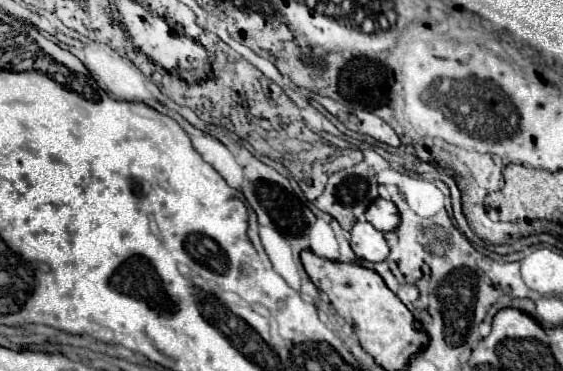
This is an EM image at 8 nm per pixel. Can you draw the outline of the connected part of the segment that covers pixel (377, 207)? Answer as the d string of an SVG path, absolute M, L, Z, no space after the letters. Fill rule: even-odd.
M380 197L368 207L366 221L370 221L378 231L394 231L400 225L400 215L392 201Z

